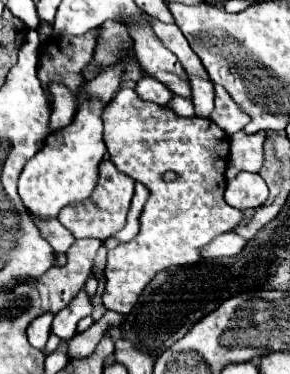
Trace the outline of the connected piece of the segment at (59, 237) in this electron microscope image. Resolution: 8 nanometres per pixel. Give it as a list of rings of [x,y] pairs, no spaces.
[[[35,220],[35,224],[41,228],[41,236],[51,244],[55,252],[67,252],[75,242],[71,232],[67,232],[67,228],[59,224],[59,220]]]

